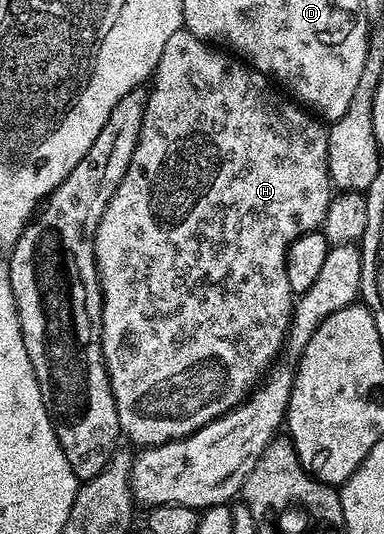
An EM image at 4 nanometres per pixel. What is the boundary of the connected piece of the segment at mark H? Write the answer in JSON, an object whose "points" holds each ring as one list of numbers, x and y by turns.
{"points":[[184,27,175,31,171,39,167,39,167,47,163,47,163,55,159,55,159,63,151,77,149,102,143,111,135,155,131,159,127,175,123,177,123,183,117,188,104,212,95,237,95,259,97,274,101,276,103,303,99,326,101,350,105,355,105,366,109,372,121,432,126,438,130,437,137,447,177,441,180,437,199,431,216,417,230,413,236,405,248,398,258,382,266,376,270,366,276,362,273,360,277,353,279,357,282,352,289,322,295,312,295,295,291,291,291,283,287,283,285,262,289,248,291,243,295,243,295,239,305,233,320,230,331,206,328,146,326,126,316,116,306,112,300,104,290,100,265,74,257,72,240,59,234,59,228,52,200,41]]}

